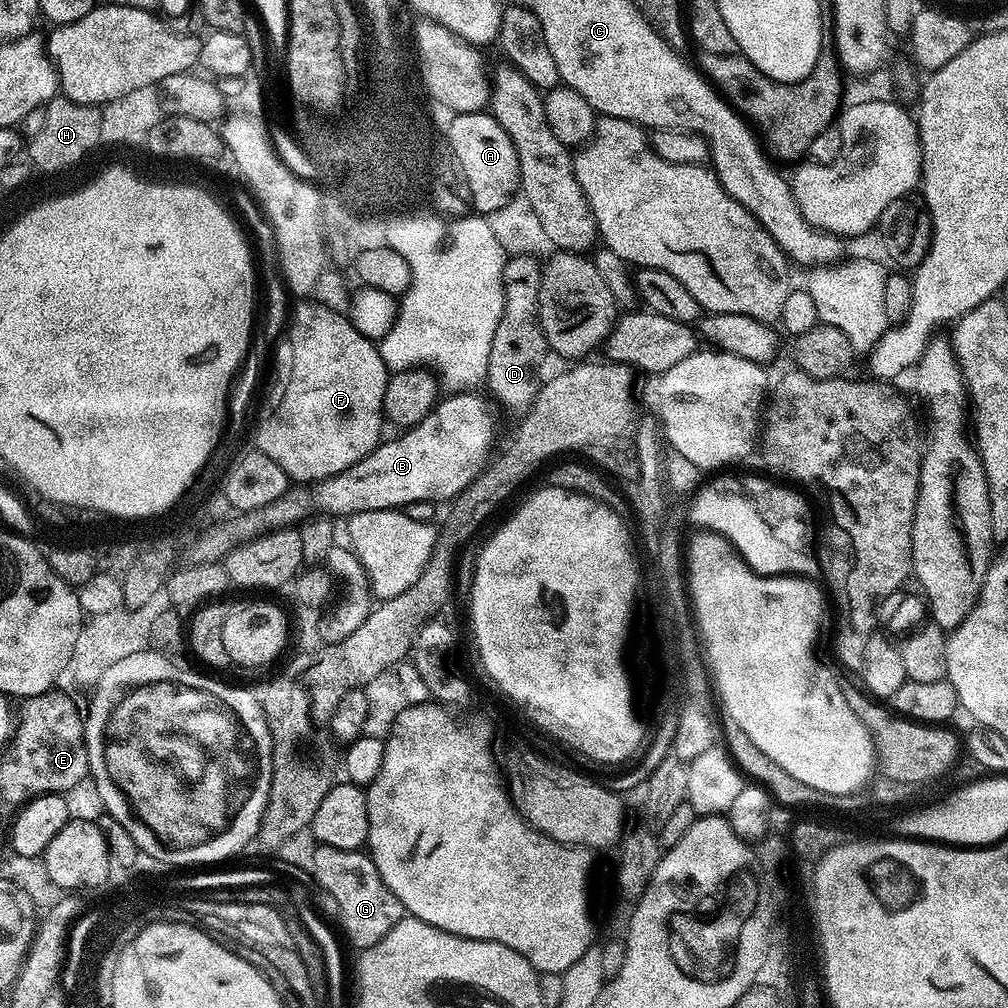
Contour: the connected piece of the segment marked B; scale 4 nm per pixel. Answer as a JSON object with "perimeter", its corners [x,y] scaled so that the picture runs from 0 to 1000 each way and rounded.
{"perimeter":[[[448,391],[443,395],[445,397],[438,396],[426,412],[413,422],[398,428],[394,437],[382,436],[374,440],[372,446],[363,454],[339,466],[339,470],[319,476],[321,484],[313,488],[313,507],[329,514],[344,514],[353,512],[356,508],[401,506],[406,503],[404,500],[417,500],[420,496],[444,498],[455,492],[485,459],[484,447],[488,444],[488,413],[472,391]]]}

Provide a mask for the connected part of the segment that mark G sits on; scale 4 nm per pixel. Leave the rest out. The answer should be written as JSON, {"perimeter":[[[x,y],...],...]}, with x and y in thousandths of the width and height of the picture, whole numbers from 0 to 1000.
{"perimeter":[[[313,837],[308,865],[310,869],[313,868],[314,875],[325,884],[326,891],[333,896],[337,917],[353,942],[371,938],[397,913],[402,912],[399,895],[395,895],[383,875],[379,875],[379,867],[375,867],[368,848],[360,844],[344,845],[331,839]]]}

